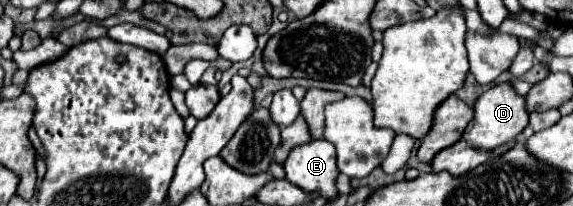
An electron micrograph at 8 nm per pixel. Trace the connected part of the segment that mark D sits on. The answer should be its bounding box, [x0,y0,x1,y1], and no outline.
[463,83,529,151]

